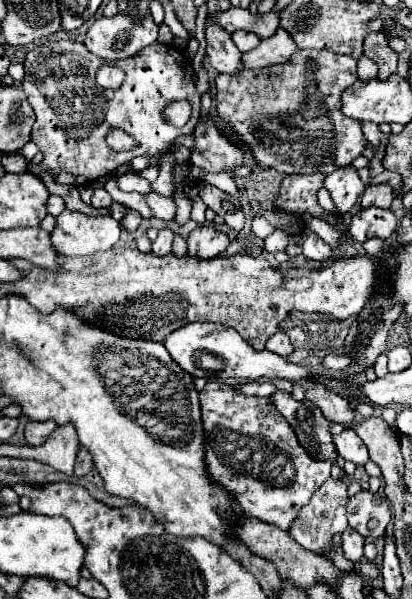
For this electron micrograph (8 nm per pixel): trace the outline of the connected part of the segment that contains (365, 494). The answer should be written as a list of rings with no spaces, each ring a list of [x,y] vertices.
[[[360,490],[358,494],[350,496],[346,504],[346,514],[348,524],[364,538],[384,536],[384,530],[392,518],[388,500],[382,494],[370,490]]]

